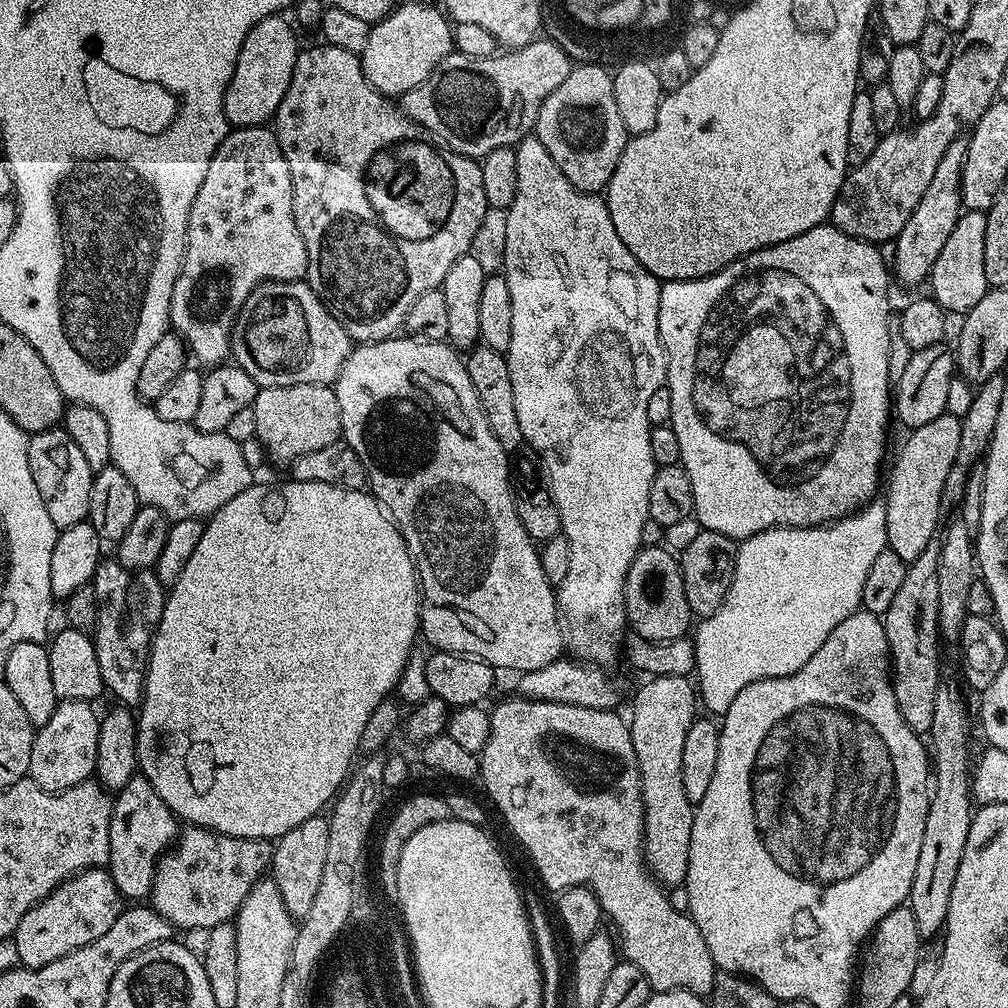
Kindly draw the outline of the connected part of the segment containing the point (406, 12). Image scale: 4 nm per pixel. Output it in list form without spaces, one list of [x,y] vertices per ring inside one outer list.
[[[400,2],[385,20],[379,20],[367,29],[364,52],[359,53],[360,65],[364,67],[370,86],[374,86],[383,96],[403,97],[404,93],[414,90],[414,86],[426,82],[442,58],[454,52],[453,25],[449,17],[437,8],[432,4]]]

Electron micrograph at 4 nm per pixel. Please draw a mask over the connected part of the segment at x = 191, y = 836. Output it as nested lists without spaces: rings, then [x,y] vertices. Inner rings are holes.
[[[185,827],[172,847],[156,863],[150,906],[158,914],[162,914],[162,918],[169,920],[176,930],[180,928],[207,930],[219,924],[229,923],[242,906],[246,894],[250,894],[253,886],[269,871],[272,849],[273,845],[266,840],[234,838],[211,832],[208,828]]]

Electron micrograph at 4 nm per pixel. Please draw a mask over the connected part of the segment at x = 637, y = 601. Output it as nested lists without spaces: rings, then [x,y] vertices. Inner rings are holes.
[[[644,546],[637,552],[626,574],[624,601],[631,631],[647,640],[657,640],[663,644],[677,640],[689,631],[694,620],[691,608],[687,605],[680,561],[664,546]]]

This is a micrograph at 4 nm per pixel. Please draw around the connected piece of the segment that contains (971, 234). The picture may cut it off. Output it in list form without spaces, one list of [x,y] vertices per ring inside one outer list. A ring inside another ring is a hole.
[[[971,210],[961,211],[958,222],[950,238],[942,245],[942,251],[932,267],[930,296],[944,308],[948,314],[963,314],[974,310],[982,302],[990,287],[986,278],[986,222],[987,215]]]

